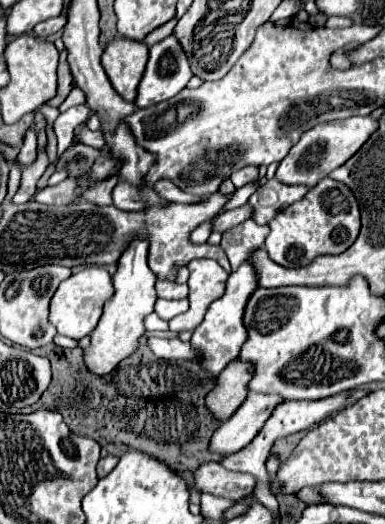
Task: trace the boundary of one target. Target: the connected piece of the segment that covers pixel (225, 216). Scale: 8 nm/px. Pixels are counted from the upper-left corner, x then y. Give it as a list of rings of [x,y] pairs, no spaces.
[[[243,205],[243,207],[231,209],[231,211],[223,211],[217,217],[213,217],[211,219],[211,227],[213,227],[213,231],[223,233],[223,231],[229,231],[231,227],[243,223],[249,217],[251,217],[251,207],[249,205]]]

